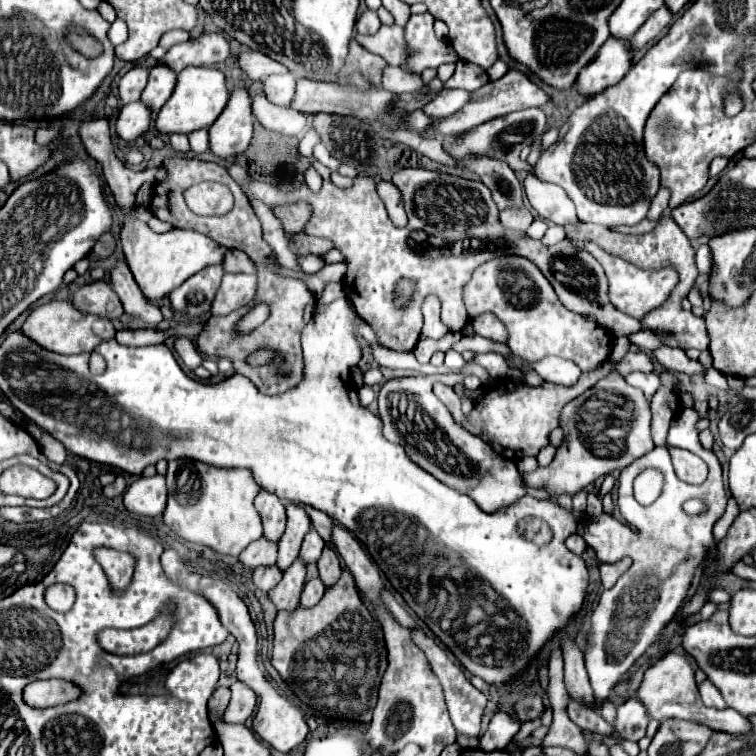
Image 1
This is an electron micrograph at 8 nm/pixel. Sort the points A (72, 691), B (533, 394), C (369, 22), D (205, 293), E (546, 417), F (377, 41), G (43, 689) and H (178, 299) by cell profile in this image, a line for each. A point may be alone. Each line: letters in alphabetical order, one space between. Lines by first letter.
A G
B E
C
D H
F

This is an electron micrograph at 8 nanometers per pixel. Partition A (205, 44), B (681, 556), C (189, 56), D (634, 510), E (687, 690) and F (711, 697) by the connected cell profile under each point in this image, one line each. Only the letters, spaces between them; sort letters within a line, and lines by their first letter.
A C
B D
E
F

